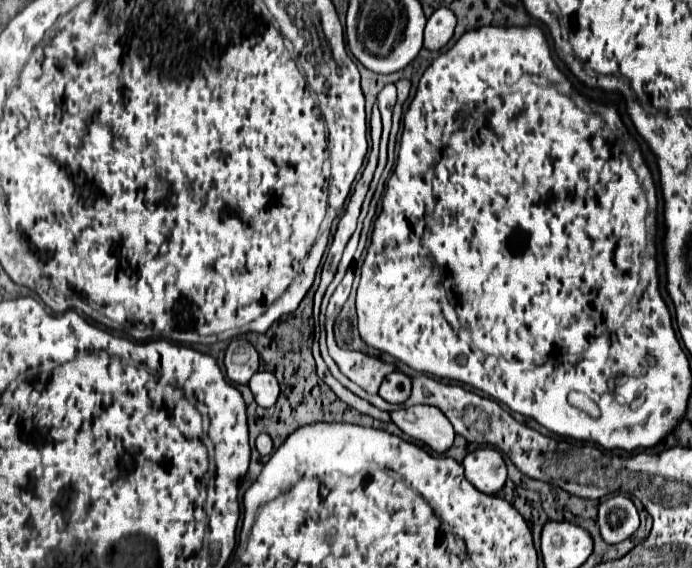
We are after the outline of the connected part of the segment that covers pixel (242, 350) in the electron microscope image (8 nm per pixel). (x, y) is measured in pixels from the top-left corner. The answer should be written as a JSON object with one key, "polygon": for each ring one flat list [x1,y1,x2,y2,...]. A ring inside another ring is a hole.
{"polygon":[[244,337,232,339,224,355,226,377,232,383,246,383,258,371,258,353]]}

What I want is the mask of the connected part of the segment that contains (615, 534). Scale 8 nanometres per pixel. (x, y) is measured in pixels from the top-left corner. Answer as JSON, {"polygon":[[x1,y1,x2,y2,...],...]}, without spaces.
{"polygon":[[610,497,598,507,598,527,606,543,616,545,636,533,640,525,638,509,628,497]]}

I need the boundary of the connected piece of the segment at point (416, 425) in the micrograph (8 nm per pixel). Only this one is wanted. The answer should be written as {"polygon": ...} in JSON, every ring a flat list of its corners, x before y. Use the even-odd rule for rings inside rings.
{"polygon":[[416,405,408,409,396,409,390,411,390,419,402,433,420,443,426,443,436,453,444,453,452,447,456,433,446,421,444,413,440,413,440,409,436,407]]}

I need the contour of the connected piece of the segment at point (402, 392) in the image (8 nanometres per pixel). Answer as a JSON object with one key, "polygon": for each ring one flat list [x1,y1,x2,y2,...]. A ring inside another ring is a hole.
{"polygon":[[394,371,382,381,378,395,388,403,402,403,410,397,410,387,410,377,400,371]]}

